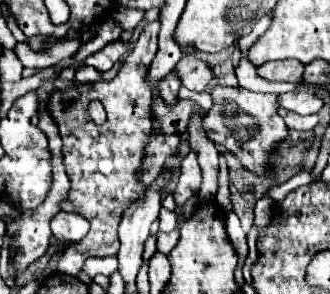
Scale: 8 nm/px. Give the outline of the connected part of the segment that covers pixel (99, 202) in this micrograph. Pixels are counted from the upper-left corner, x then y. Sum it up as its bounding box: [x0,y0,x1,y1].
[50,19,160,275]

